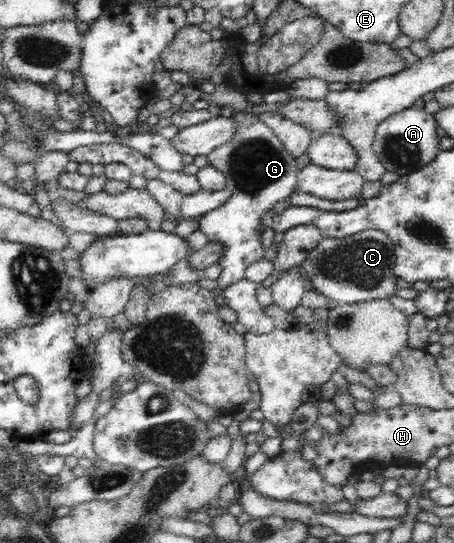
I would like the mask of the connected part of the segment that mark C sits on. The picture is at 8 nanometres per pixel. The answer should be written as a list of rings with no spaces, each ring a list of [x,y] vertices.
[[[367,229],[343,238],[322,238],[301,267],[310,276],[311,288],[324,294],[332,304],[355,304],[396,295],[395,263],[395,247],[389,235]]]

